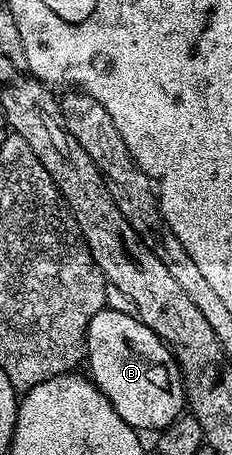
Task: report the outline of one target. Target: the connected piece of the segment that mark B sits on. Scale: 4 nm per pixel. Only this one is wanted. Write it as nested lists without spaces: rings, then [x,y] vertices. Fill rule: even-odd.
[[[99,311],[86,332],[86,364],[96,387],[137,432],[159,433],[185,414],[184,377],[171,347],[135,315]]]

